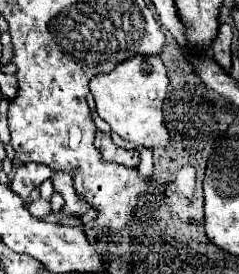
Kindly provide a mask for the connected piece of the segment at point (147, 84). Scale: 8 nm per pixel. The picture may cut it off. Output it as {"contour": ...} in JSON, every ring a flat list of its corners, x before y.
{"contour":[[136,56,132,60,124,60,112,72,100,74,90,82,98,116,106,120,112,132,116,132,122,140,146,148,164,148,170,142,166,122,160,116,166,88,168,76,158,56]]}

